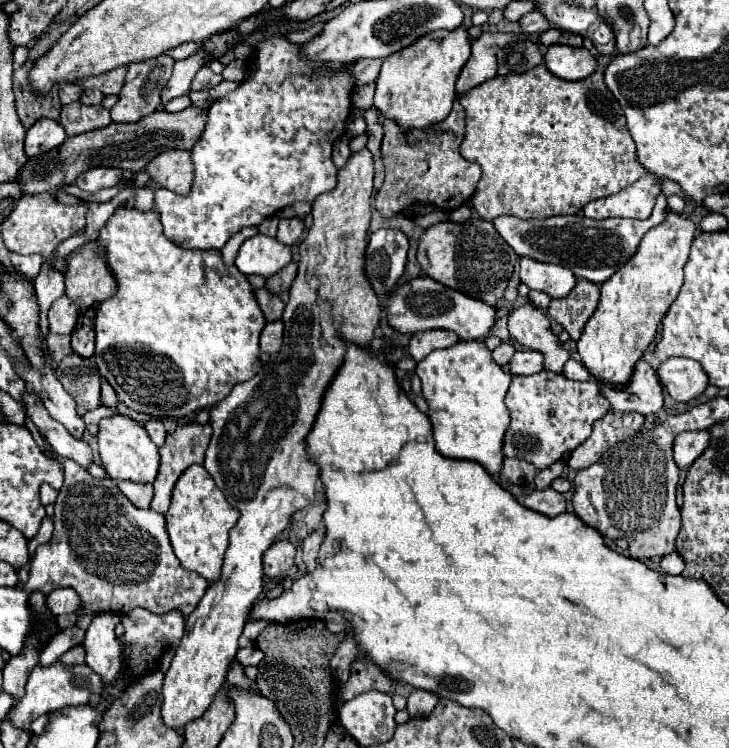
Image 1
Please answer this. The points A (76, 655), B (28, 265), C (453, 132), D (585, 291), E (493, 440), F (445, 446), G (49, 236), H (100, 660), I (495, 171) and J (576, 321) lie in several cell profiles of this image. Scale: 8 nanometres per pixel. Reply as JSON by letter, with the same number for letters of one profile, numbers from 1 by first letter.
{"A":1,"B":2,"C":3,"D":4,"E":5,"F":5,"G":6,"H":7,"I":8,"J":4}

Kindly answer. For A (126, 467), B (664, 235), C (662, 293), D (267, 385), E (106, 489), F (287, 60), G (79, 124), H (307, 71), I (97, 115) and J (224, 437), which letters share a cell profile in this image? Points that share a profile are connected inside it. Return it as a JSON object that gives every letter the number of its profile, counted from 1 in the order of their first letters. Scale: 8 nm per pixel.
{"A":1,"B":2,"C":2,"D":3,"E":4,"F":5,"G":6,"H":5,"I":6,"J":3}

